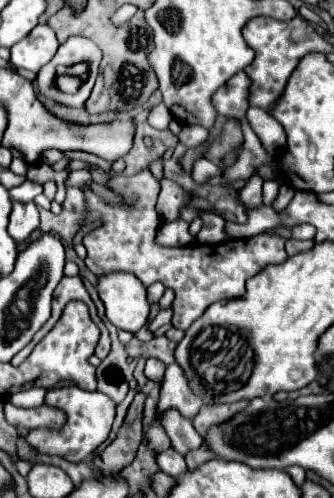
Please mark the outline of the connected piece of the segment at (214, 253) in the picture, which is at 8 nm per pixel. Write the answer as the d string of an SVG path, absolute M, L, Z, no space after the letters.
M149 168L141 170L135 176L117 174L109 182L109 186L115 192L131 200L137 200L133 206L117 206L117 208L107 206L99 196L95 196L85 186L89 180L91 180L91 174L87 170L73 170L65 182L67 186L81 188L85 192L87 204L103 214L103 226L89 232L83 238L83 246L87 248L87 258L85 258L87 268L99 278L111 272L131 272L143 282L146 288L153 282L163 282L167 288L173 288L175 300L173 300L171 322L179 330L187 330L199 316L203 316L209 304L217 300L243 296L247 278L255 276L263 266L279 264L287 258L285 240L277 234L259 234L259 236L241 238L241 240L225 240L215 246L207 246L207 244L191 244L183 248L157 246L155 232L161 220L155 212L155 202L159 194L159 182L149 172Z

